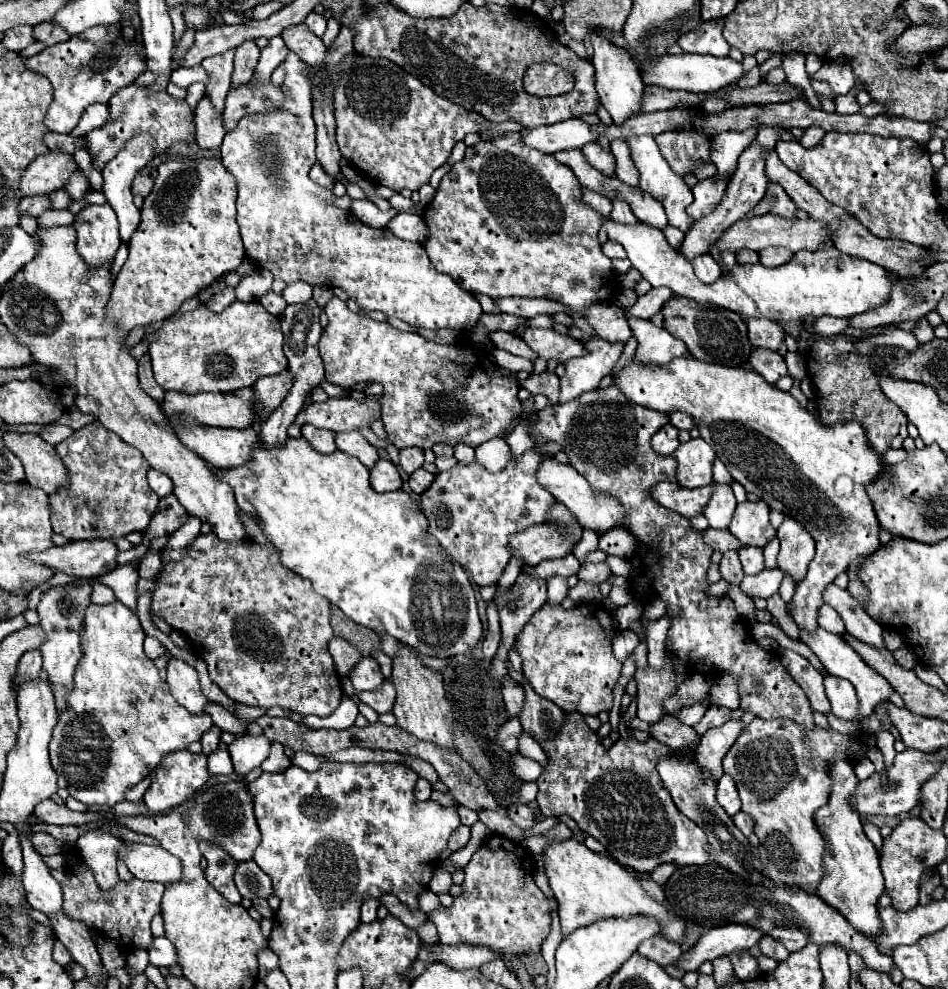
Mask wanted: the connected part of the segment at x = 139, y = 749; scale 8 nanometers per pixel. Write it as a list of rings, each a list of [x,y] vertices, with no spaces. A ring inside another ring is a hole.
[[[120,601],[110,605],[90,605],[86,609],[80,633],[82,661],[76,667],[74,685],[66,695],[68,707],[60,713],[50,741],[50,761],[52,769],[58,773],[58,787],[66,787],[70,795],[84,805],[114,807],[116,803],[126,801],[124,793],[146,775],[154,773],[168,753],[186,749],[190,743],[200,741],[202,733],[212,727],[210,715],[194,715],[174,701],[170,687],[160,679],[154,661],[144,655],[144,637],[136,613]]]

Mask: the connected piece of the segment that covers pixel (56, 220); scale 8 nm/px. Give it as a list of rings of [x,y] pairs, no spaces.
[[[48,209],[48,211],[46,211],[46,213],[42,213],[36,221],[38,221],[38,225],[40,225],[40,227],[48,229],[48,227],[72,225],[74,215],[72,215],[68,209],[64,209],[64,211],[54,211],[54,209]]]

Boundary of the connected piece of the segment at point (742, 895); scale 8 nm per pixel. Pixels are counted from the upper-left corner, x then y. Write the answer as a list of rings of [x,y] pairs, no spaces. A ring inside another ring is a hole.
[[[720,865],[678,867],[672,873],[672,877],[664,883],[664,893],[666,901],[670,903],[672,911],[678,913],[678,917],[692,921],[700,927],[710,929],[730,923],[746,923],[760,929],[764,935],[774,937],[790,951],[798,951],[808,943],[838,943],[846,951],[854,949],[856,953],[860,953],[870,969],[880,973],[892,973],[892,957],[880,953],[876,943],[870,941],[870,937],[862,937],[862,933],[858,933],[836,909],[830,909],[830,905],[826,905],[818,895],[802,893],[800,889],[796,891],[786,885],[754,885]]]

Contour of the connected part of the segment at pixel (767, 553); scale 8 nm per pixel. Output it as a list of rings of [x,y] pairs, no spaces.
[[[774,537],[770,543],[764,547],[764,565],[766,569],[776,569],[776,557],[778,557],[778,551],[780,551],[780,543],[778,539]]]

